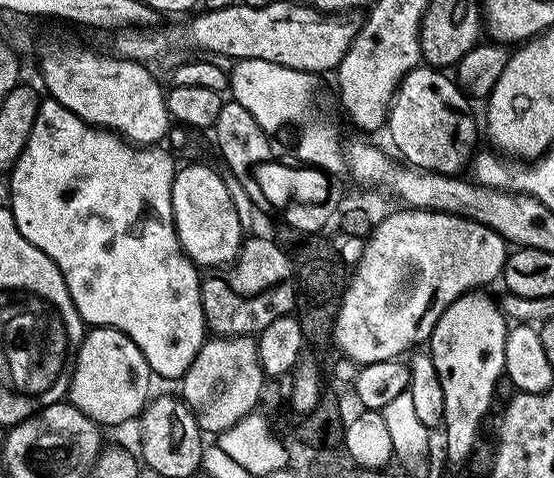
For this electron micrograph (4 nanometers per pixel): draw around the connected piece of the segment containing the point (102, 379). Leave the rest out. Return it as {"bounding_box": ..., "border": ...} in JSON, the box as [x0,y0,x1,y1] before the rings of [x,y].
{"bounding_box":[66,326,154,426],"border":[[[94,326],[85,333],[78,348],[66,398],[78,412],[90,416],[97,426],[120,426],[143,414],[153,393],[152,382],[154,375],[150,364],[146,364],[146,356],[142,356],[138,344],[134,344],[130,336],[109,326]]]}

